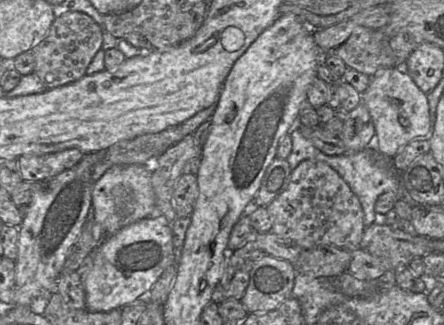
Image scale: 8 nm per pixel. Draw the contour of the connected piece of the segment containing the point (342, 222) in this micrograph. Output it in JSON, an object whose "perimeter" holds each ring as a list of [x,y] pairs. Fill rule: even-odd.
{"perimeter":[[[310,159],[301,161],[292,170],[287,188],[266,207],[272,220],[271,231],[293,240],[303,249],[324,245],[333,245],[347,251],[360,248],[366,228],[361,203],[338,172],[325,162]]]}

